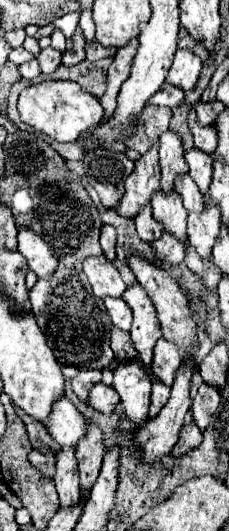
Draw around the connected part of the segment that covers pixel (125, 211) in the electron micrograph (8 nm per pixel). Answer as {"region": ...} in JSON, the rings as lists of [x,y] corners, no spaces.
{"region":[[[157,144],[149,148],[147,154],[143,154],[135,162],[133,174],[125,180],[125,194],[121,198],[121,204],[117,206],[117,214],[125,220],[133,220],[141,208],[145,208],[151,202],[151,196],[159,192],[159,156],[157,156]]]}

